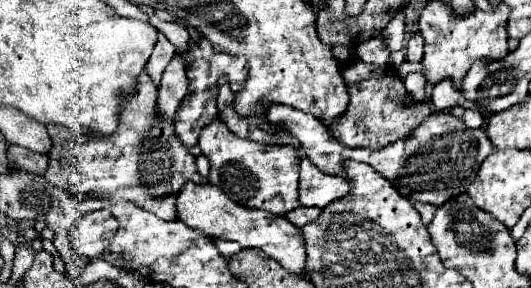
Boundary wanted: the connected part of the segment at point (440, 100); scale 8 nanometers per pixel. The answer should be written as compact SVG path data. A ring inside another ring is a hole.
M442 80L440 84L434 86L434 90L432 90L432 102L434 102L436 110L440 110L440 112L448 112L454 106L476 108L476 104L466 102L464 94L460 94L460 90L456 90L450 80Z

